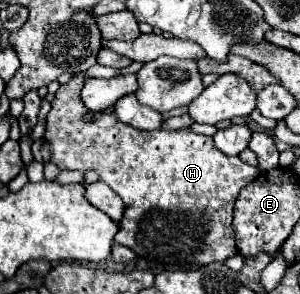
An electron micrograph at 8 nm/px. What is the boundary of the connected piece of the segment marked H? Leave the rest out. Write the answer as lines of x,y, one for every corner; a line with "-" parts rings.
78,73
66,85
62,85
52,101
52,109
46,117
46,135
44,139
52,147
52,163
60,169
78,169
82,173
94,169
100,179
120,195
126,205
124,217
120,221
120,231
116,233
116,243
130,247
136,255
150,261
162,263
194,263
208,265
214,261
224,261
236,255
234,231
232,231
232,211
234,201
254,177
258,169
240,161
240,157
228,157
214,147
212,137
196,135
190,129
182,131
138,131
114,117
114,113
94,113
94,121
84,121
90,109
82,103
80,91
88,75

